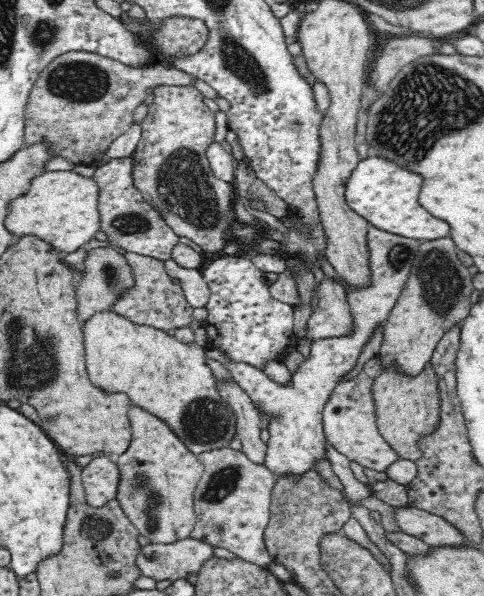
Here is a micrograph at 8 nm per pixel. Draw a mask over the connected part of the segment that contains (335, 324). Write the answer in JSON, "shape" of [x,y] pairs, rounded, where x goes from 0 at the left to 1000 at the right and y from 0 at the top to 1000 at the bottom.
{"shape":[[[669,465],[655,480],[655,513],[634,537],[630,565],[647,570],[717,564],[725,550],[729,535],[709,475],[692,466]]]}

